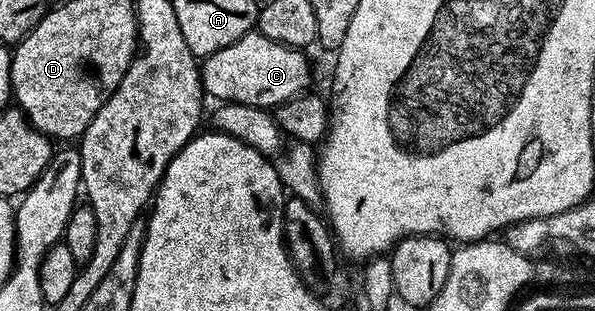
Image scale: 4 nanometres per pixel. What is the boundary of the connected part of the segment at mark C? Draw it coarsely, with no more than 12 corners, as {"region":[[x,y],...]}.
{"region":[[257,31],[201,62],[218,103],[273,110],[312,66]]}

